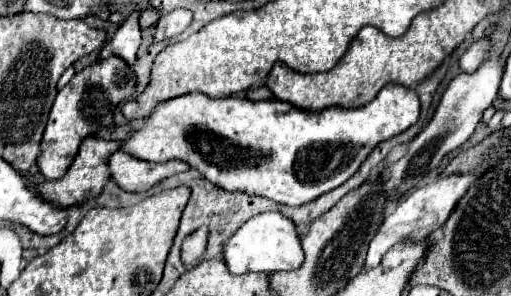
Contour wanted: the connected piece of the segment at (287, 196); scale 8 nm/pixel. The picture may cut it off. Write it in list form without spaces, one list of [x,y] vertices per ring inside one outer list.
[[[387,84],[373,102],[361,108],[347,110],[331,106],[321,112],[301,110],[289,102],[279,100],[251,102],[237,96],[215,100],[205,94],[193,92],[159,104],[155,112],[143,120],[143,126],[135,130],[133,136],[123,144],[121,150],[149,162],[167,162],[179,158],[223,190],[239,190],[265,196],[285,206],[301,206],[349,180],[379,142],[401,134],[411,124],[415,124],[419,120],[419,110],[421,102],[417,92],[401,84]]]

